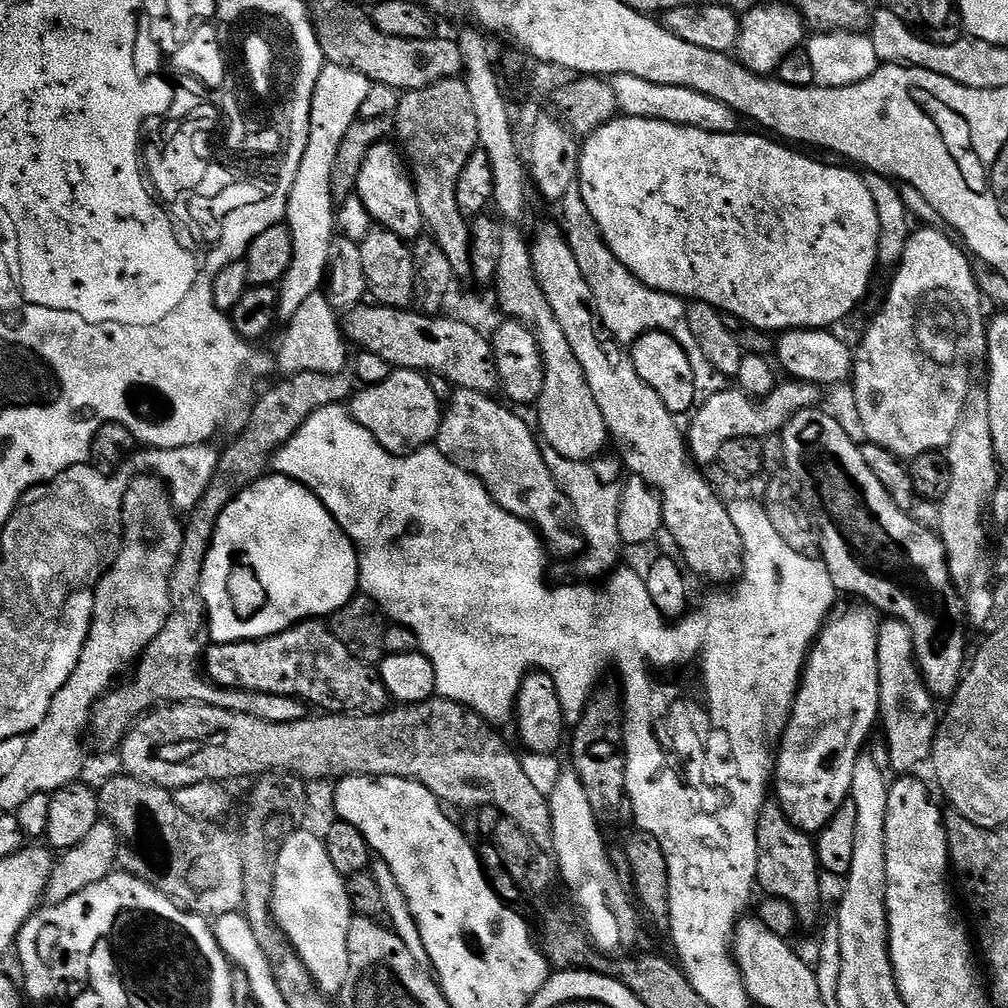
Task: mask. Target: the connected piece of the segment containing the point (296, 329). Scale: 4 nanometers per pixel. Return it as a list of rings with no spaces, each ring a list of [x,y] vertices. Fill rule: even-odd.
[[[323,291],[310,294],[310,298],[302,302],[298,314],[287,320],[285,328],[288,329],[280,340],[280,349],[274,355],[275,367],[281,368],[281,373],[293,376],[299,372],[313,372],[333,376],[349,367],[350,351],[342,331],[341,317]]]

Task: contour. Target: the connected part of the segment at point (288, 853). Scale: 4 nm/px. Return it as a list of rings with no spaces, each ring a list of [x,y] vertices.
[[[301,830],[291,836],[278,854],[272,895],[272,917],[289,944],[310,970],[317,988],[332,998],[340,993],[350,966],[348,939],[354,919],[345,877],[334,870],[319,835]]]

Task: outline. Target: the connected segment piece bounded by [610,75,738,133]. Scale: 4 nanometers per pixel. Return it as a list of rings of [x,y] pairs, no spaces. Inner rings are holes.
[[[618,75],[613,77],[610,83],[614,90],[617,109],[623,115],[674,122],[676,125],[688,125],[714,133],[737,131],[738,117],[735,112],[717,99],[699,94],[688,87],[660,86],[658,83],[647,82],[646,79],[635,78],[633,75]]]

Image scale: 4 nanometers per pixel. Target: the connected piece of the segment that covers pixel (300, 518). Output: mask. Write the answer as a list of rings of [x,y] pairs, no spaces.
[[[265,474],[220,512],[206,566],[202,598],[208,611],[211,643],[233,644],[261,640],[313,618],[328,618],[357,595],[360,586],[358,554],[352,540],[306,486],[279,474]]]

